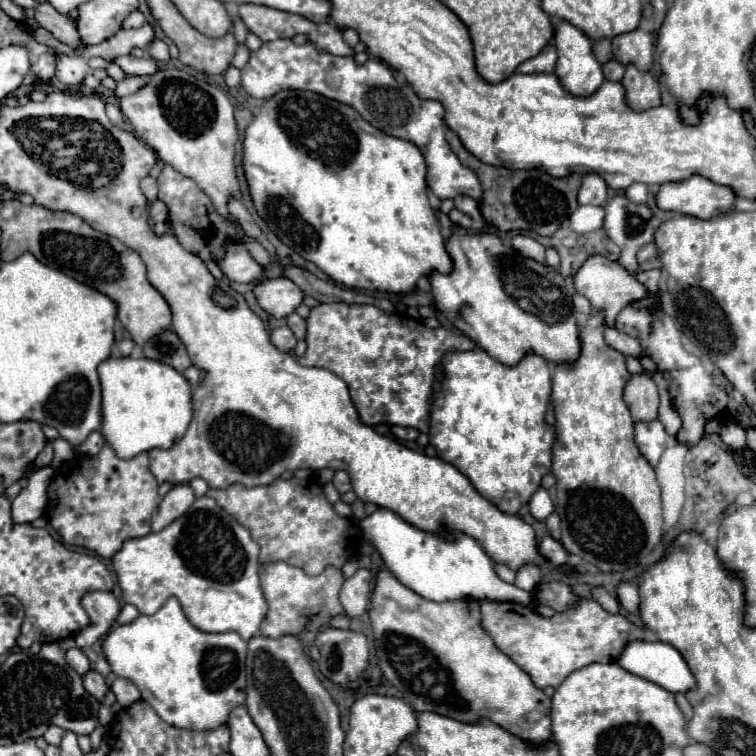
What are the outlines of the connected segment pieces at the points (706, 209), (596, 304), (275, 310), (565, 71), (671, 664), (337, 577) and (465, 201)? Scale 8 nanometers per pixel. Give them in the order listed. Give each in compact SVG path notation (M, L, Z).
M689 176L689 180L681 180L681 184L661 184L655 202L661 210L707 220L729 212L735 198L731 188L713 184L703 176Z
M591 256L581 266L581 270L575 274L575 290L583 294L593 308L605 310L605 322L609 328L615 328L615 318L625 306L651 296L651 292L633 274L629 274L619 262L611 262L605 256Z
M275 278L259 282L255 296L265 312L273 314L275 318L285 318L297 310L297 306L305 298L305 292L289 278Z
M563 20L555 30L555 46L559 52L555 74L563 88L573 96L591 96L605 80L601 64L593 56L593 40Z
M641 640L631 642L623 650L623 654L619 658L619 666L639 678L645 678L645 680L665 688L671 694L685 694L695 688L695 678L693 678L689 666L685 664L683 656L671 644L665 644L665 642L641 642Z
M285 562L259 564L261 588L269 604L269 612L261 624L261 636L279 638L279 636L297 636L303 632L317 632L327 626L329 618L345 614L339 602L339 590L345 582L339 568L325 568L317 576L305 574L301 568L295 568Z
M459 196L455 198L455 208L463 214L467 214L473 222L481 222L481 212L479 212L479 204L477 200L469 198L469 196Z

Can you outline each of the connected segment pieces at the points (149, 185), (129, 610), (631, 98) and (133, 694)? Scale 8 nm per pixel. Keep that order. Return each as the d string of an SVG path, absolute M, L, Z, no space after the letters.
M151 176L143 178L141 180L141 190L147 196L147 200L151 200L151 202L157 200L157 182L155 182L155 178L151 178Z
M125 604L125 606L121 608L121 612L119 612L119 616L115 618L115 622L117 622L117 624L127 624L127 622L135 620L137 616L139 616L139 610L137 610L135 606L131 606L131 604Z
M629 64L621 82L627 88L627 102L633 110L643 112L661 104L659 82L651 72L641 72L633 64Z
M115 678L111 690L113 690L113 694L117 696L117 702L119 702L123 708L127 708L129 704L133 704L133 702L137 702L137 700L141 698L139 688L137 688L133 682L129 682L127 678Z

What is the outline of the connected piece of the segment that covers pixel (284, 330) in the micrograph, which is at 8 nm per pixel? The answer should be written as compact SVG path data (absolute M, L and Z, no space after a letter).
M281 326L281 328L275 328L275 330L271 332L271 342L273 342L279 350L289 352L289 350L295 348L297 338L293 336L293 332L291 332L289 326Z

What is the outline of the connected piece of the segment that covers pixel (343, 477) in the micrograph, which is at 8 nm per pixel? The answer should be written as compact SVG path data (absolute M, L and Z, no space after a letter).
M335 472L335 478L333 478L333 486L337 488L339 494L345 494L351 490L351 478L347 472Z

